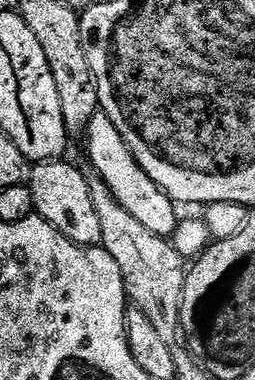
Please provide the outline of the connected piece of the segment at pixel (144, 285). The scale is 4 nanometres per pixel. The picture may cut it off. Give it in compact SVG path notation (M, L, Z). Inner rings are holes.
M94 171L87 174L87 179L90 199L94 199L94 212L98 214L98 223L102 226L100 245L114 258L114 263L118 263L118 271L122 271L124 291L129 302L135 308L142 310L150 319L150 323L154 323L154 328L158 331L158 335L162 335L162 339L176 343L176 340L181 340L182 337L180 308L184 298L186 258L173 247L169 238L160 237L142 223L138 223L138 219L134 219L134 215L130 215L130 211L126 211L126 207L122 207L118 199L114 199L114 191L110 191L110 187L106 187L104 180Z

